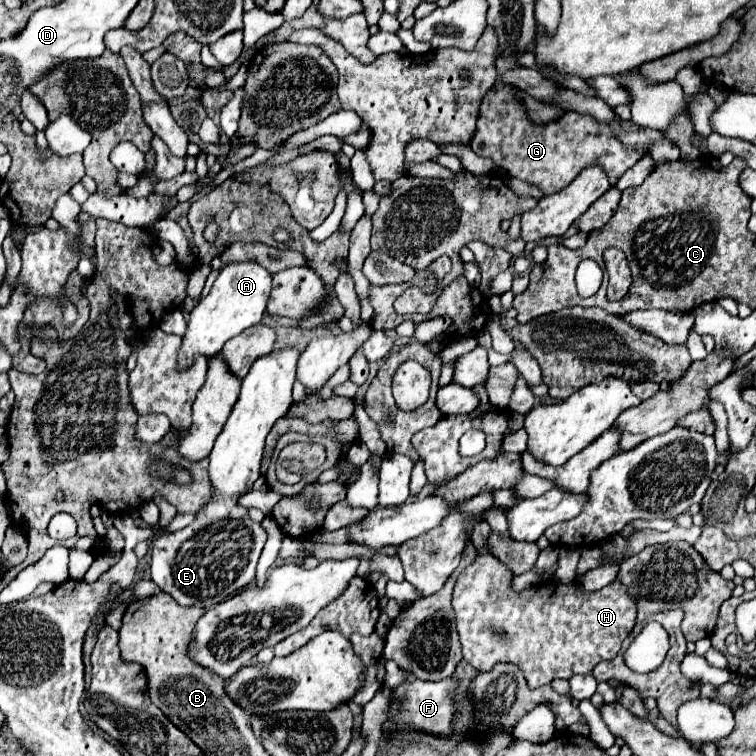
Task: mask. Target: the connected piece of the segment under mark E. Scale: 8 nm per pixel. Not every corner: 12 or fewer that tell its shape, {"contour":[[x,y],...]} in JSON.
{"contour":[[297,347],[261,355],[209,455],[213,499],[153,541],[151,579],[209,609],[255,581],[237,499],[293,403]]}

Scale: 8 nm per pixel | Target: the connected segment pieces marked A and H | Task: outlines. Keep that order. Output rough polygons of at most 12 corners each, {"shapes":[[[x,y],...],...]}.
{"shapes":[[[225,265],[191,311],[179,369],[257,325],[271,273]],[[479,555],[453,589],[463,659],[531,689],[591,675],[631,633],[619,581],[521,593]]]}

